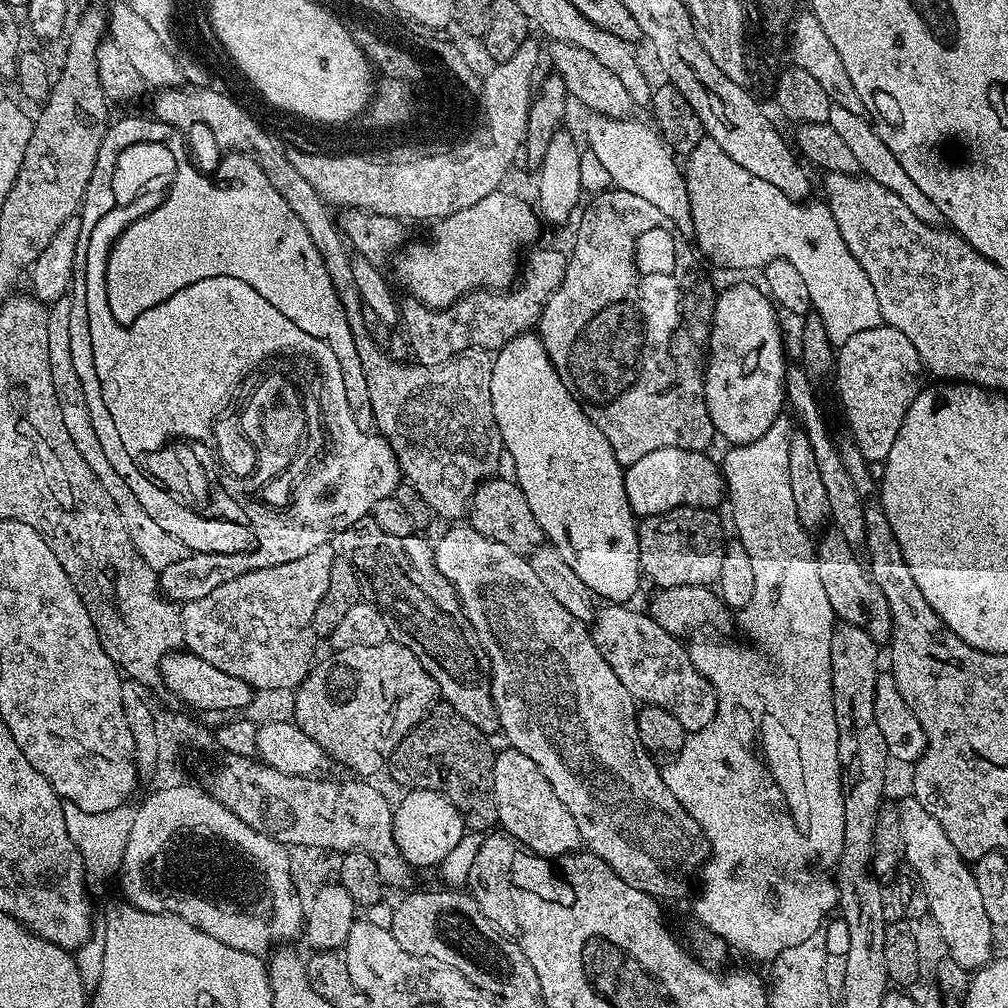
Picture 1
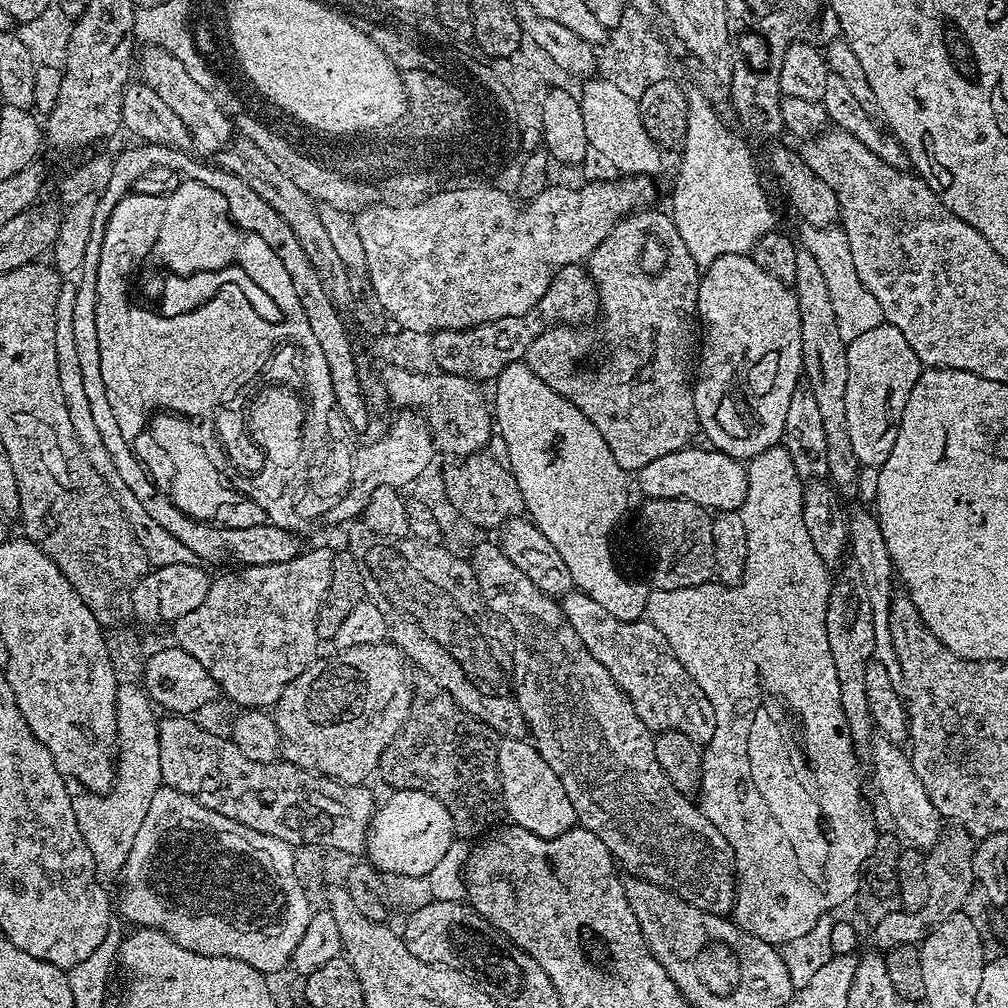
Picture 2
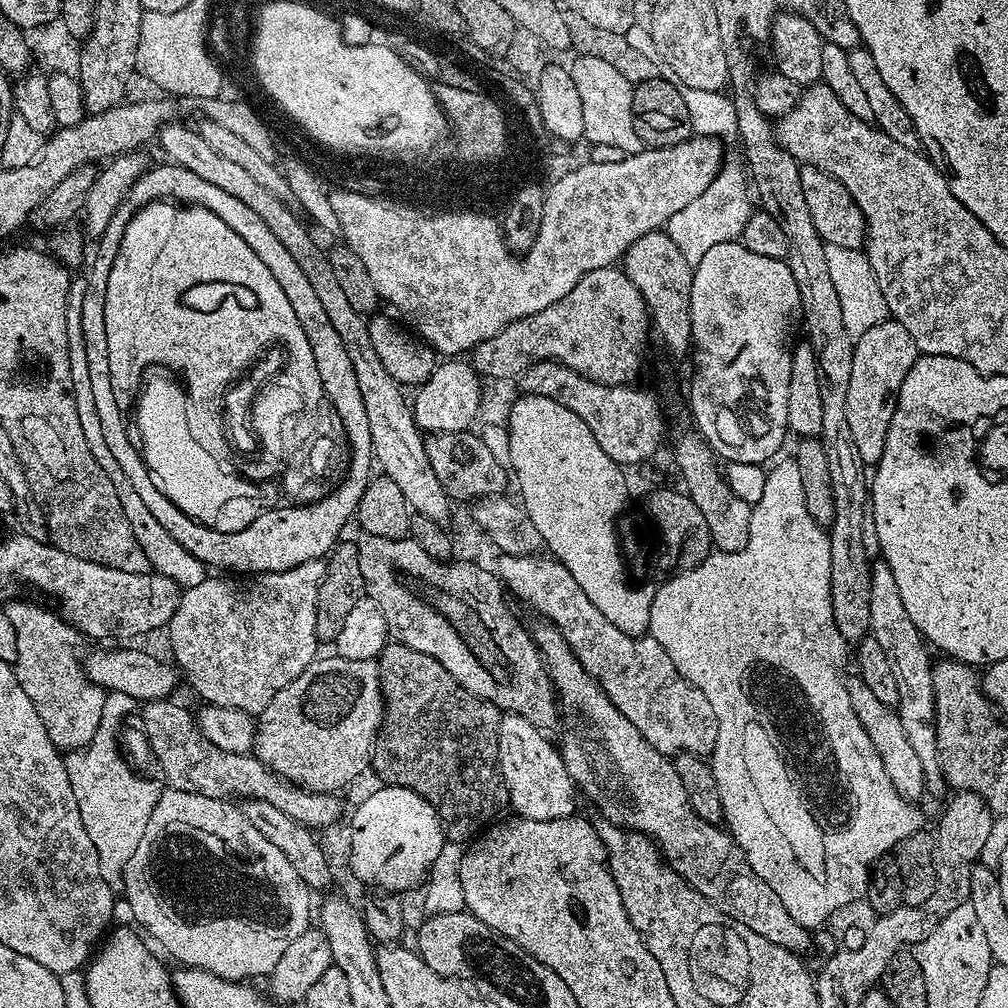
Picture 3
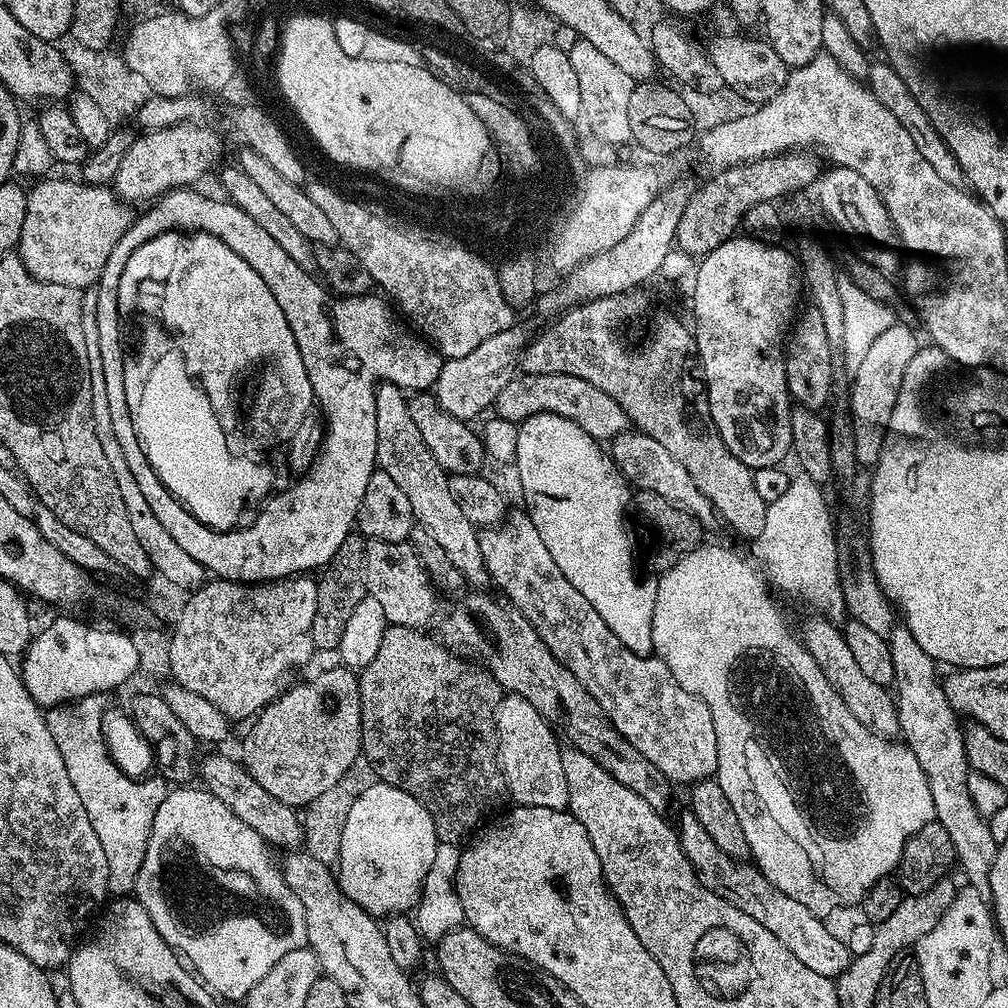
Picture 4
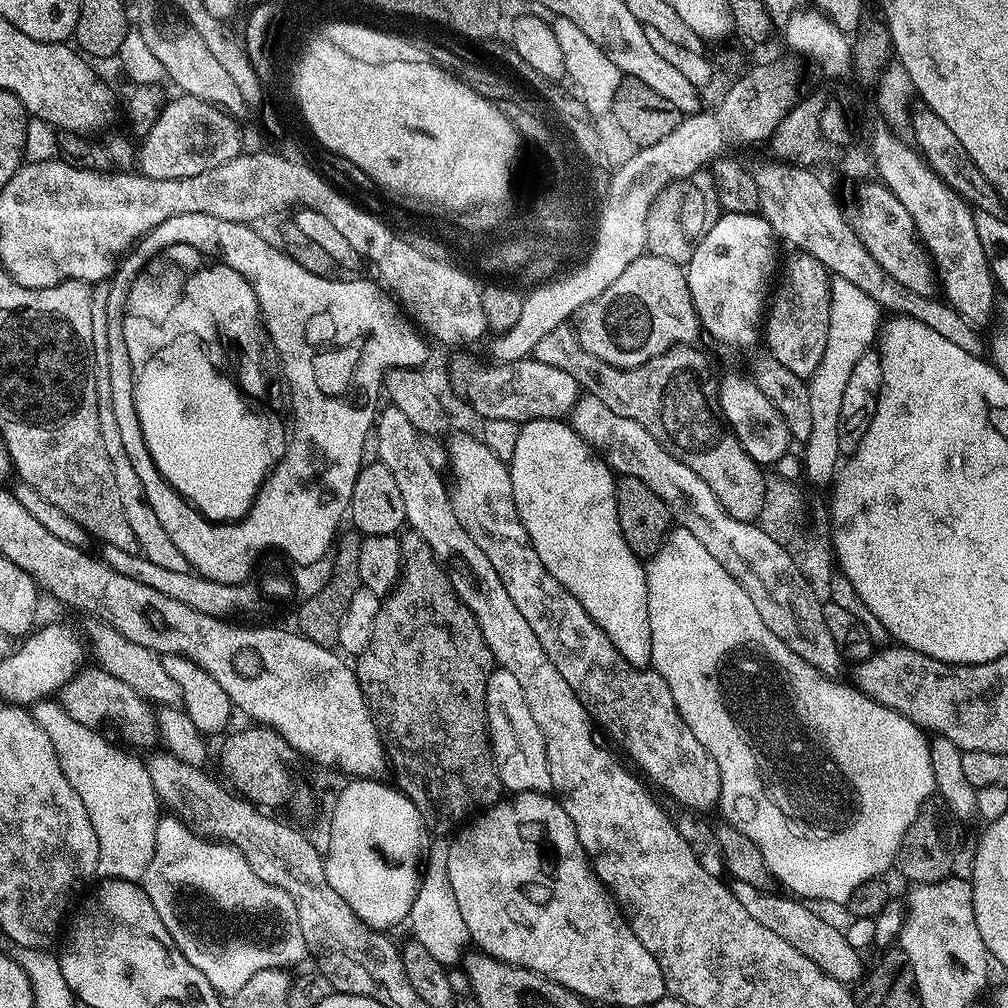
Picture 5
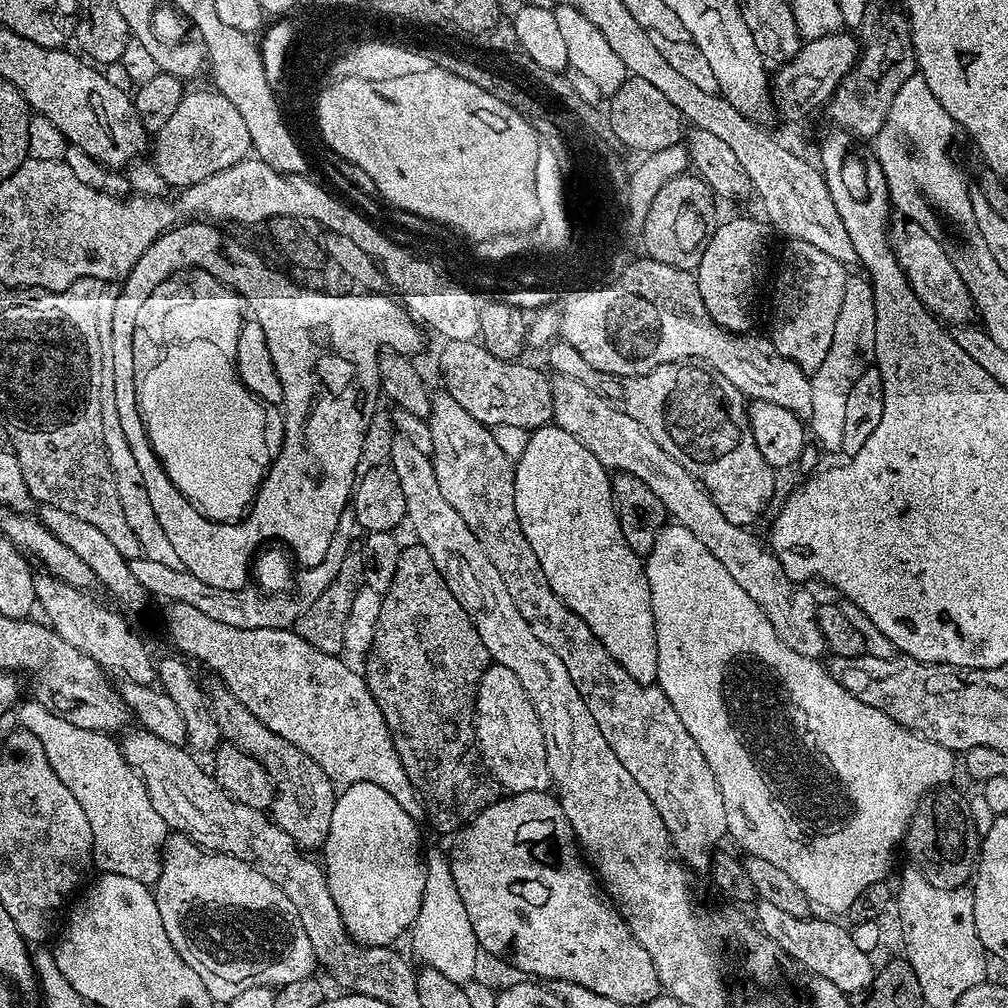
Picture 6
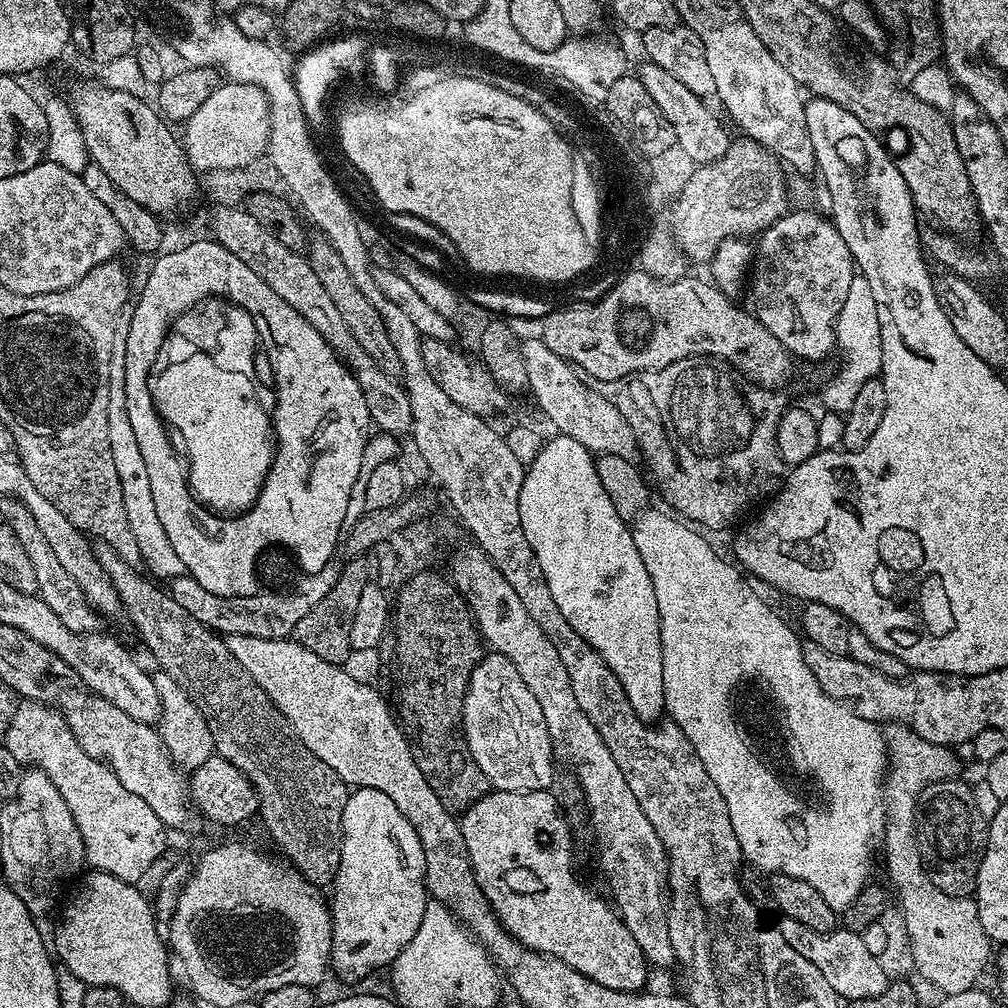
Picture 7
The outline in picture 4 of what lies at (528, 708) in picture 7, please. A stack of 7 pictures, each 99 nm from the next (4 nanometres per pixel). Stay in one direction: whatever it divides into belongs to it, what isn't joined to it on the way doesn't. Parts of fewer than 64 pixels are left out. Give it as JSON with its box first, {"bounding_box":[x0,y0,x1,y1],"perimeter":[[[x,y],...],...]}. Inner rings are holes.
{"bounding_box":[496,692,567,809],"perimeter":[[[513,692],[501,695],[496,707],[496,751],[500,753],[507,795],[513,796],[517,805],[567,809],[566,774],[562,774],[560,761],[562,744],[555,735],[553,725],[526,698]]]}

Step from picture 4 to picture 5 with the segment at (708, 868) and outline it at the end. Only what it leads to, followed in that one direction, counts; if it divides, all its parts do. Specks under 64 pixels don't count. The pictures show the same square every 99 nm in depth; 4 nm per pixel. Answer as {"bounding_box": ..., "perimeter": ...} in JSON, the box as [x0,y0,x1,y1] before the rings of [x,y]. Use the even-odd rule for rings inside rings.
{"bounding_box":[730,880,864,986],"perimeter":[[[732,880],[730,887],[734,898],[738,898],[738,902],[742,902],[742,907],[749,912],[750,918],[762,922],[762,926],[766,926],[766,930],[774,930],[774,934],[778,934],[778,938],[790,942],[790,946],[794,946],[794,950],[798,950],[798,954],[806,954],[806,958],[810,958],[810,962],[814,962],[814,966],[818,966],[826,974],[830,974],[830,978],[834,978],[845,986],[852,986],[852,983],[863,974],[864,964],[860,961],[862,952],[855,949],[854,946],[850,946],[845,933],[840,928],[836,929],[830,921],[823,920],[812,909],[815,907],[788,894],[775,896],[772,890],[761,890],[741,880]]]}

